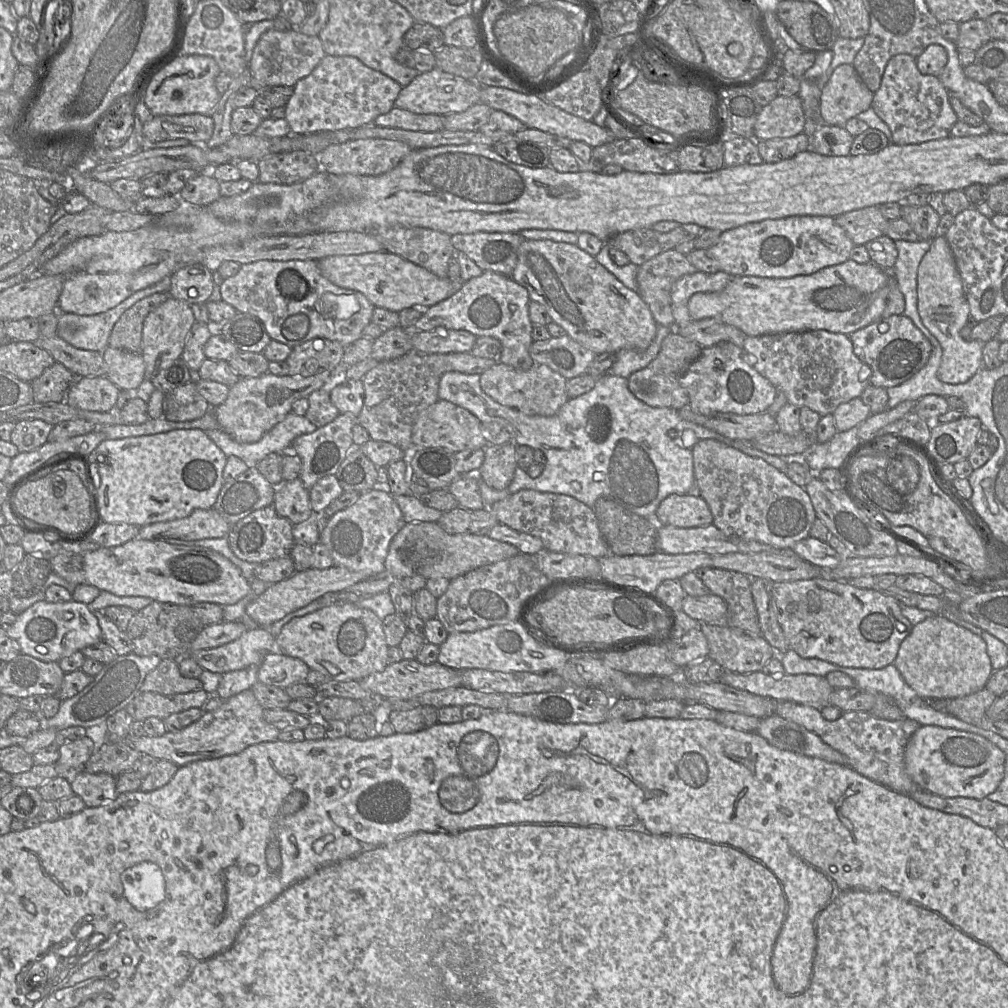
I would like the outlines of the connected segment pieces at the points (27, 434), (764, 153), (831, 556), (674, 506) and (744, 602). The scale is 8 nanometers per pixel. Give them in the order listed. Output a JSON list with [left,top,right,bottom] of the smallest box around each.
[[11,419,54,452],[756,133,809,163],[791,537,843,569],[656,493,713,528],[696,568,761,636]]

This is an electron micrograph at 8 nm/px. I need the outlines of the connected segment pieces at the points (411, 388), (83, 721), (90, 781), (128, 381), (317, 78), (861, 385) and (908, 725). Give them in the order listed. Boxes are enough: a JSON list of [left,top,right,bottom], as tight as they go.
[[357,350,496,454],[42,652,162,730],[67,769,118,807],[102,345,146,390],[285,55,401,134],[743,329,870,417],[774,701,921,795]]

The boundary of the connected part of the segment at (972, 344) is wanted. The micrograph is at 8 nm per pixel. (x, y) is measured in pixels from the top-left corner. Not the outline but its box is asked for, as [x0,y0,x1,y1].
[917,236,983,384]

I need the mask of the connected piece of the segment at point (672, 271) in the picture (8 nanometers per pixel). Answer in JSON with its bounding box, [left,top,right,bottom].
[638,249,696,329]

